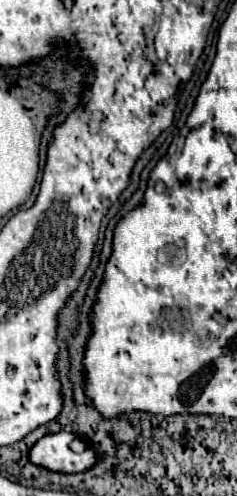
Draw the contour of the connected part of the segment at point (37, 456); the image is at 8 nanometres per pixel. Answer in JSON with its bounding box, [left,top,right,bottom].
[28,431,96,473]

